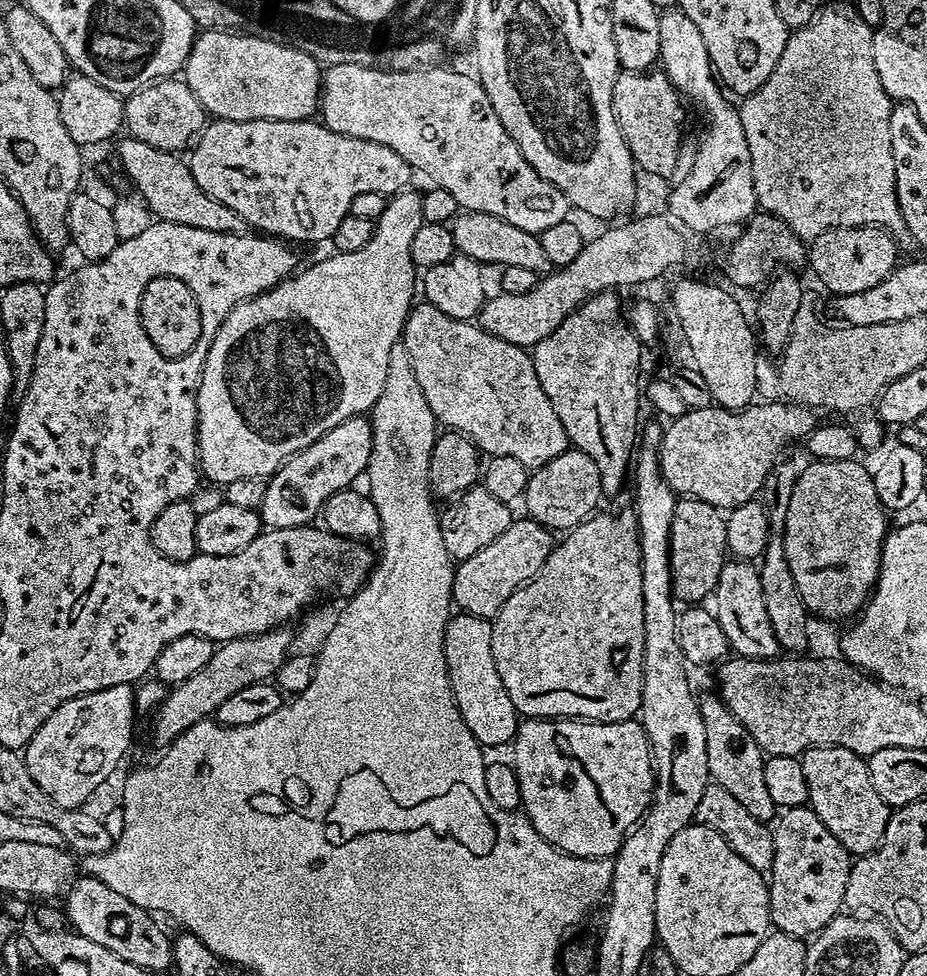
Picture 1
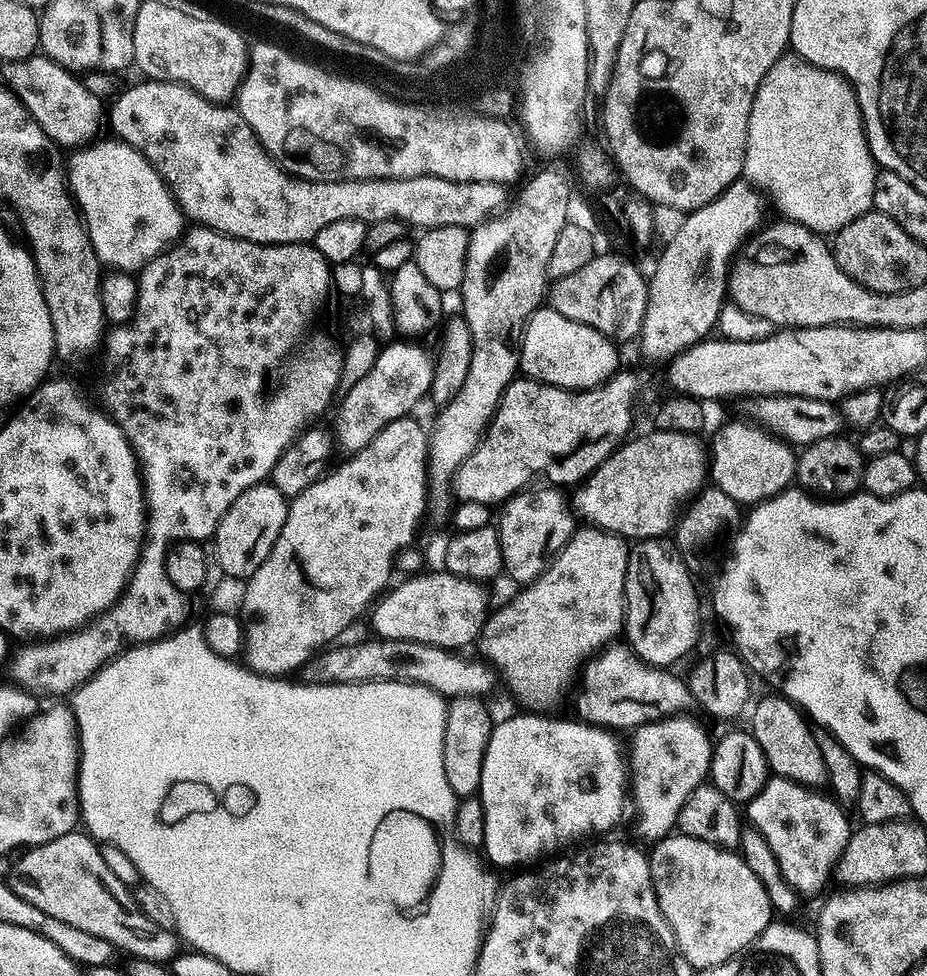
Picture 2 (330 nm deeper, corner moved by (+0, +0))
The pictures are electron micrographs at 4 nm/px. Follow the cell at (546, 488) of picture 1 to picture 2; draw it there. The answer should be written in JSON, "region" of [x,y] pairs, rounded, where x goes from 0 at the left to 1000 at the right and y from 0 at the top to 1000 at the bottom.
{"region":[[[600,498],[583,499],[587,500],[575,499],[545,512],[542,517],[544,526],[537,529],[544,586],[557,600],[577,597],[590,584],[595,573],[608,563],[609,555],[619,544],[619,525],[611,508],[604,505],[607,503]]]}

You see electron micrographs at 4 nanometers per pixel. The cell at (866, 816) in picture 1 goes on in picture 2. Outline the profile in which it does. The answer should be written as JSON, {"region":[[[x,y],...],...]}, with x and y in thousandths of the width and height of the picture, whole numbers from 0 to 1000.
{"region":[[[840,711],[833,712],[824,713],[820,718],[817,716],[809,725],[809,749],[818,764],[822,764],[822,773],[826,773],[830,788],[847,799],[859,799],[873,805],[888,804],[893,798],[893,791],[877,743],[853,717],[847,717]]]}

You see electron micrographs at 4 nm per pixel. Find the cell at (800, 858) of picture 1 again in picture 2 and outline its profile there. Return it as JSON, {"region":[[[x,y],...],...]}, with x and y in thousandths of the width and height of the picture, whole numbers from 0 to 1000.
{"region":[[[845,797],[830,798],[824,808],[805,825],[810,847],[830,864],[848,904],[867,918],[888,912],[915,866],[917,847],[909,831],[896,815],[888,816],[879,806]]]}

